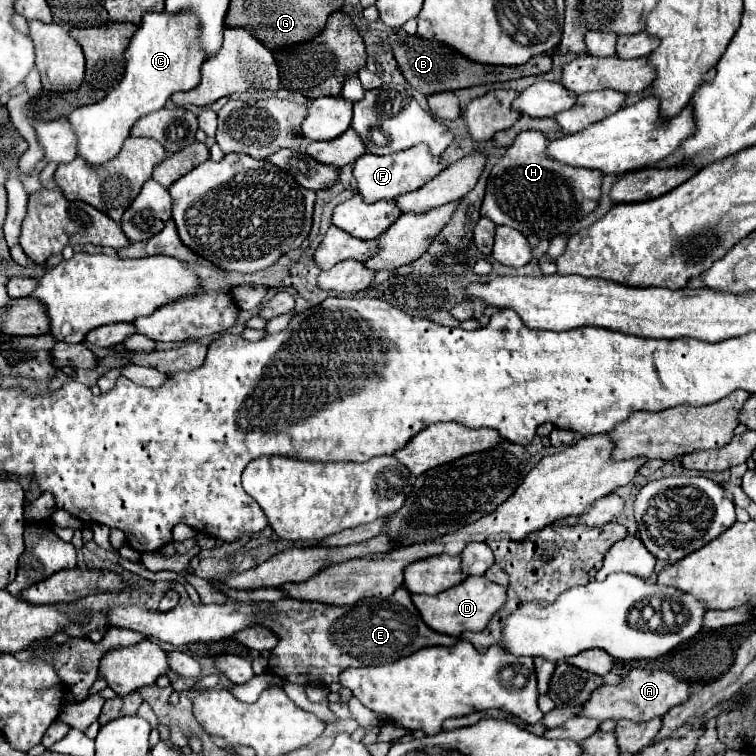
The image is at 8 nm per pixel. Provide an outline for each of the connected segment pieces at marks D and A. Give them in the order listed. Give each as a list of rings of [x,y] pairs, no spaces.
[[[467,576],[461,584],[435,594],[435,596],[421,596],[421,594],[413,594],[413,604],[417,606],[417,610],[423,616],[423,622],[443,634],[451,634],[455,638],[459,638],[465,630],[473,630],[473,632],[481,632],[489,620],[505,606],[507,602],[507,588],[489,582],[485,576]]]
[[[635,668],[631,670],[621,684],[617,686],[599,686],[591,698],[583,704],[579,716],[585,718],[593,718],[593,720],[633,720],[633,722],[647,722],[651,718],[663,716],[669,708],[683,704],[683,700],[687,700],[689,696],[689,684],[683,684],[679,678],[671,676],[669,672],[663,670],[643,670],[643,668]]]

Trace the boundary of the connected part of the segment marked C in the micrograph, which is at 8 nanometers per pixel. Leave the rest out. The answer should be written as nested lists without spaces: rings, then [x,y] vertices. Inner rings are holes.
[[[149,12],[143,16],[125,52],[125,76],[119,86],[97,104],[71,112],[69,122],[79,136],[79,156],[89,164],[103,164],[115,158],[133,124],[155,110],[161,110],[175,92],[191,90],[201,82],[205,52],[199,44],[199,18],[193,12]]]

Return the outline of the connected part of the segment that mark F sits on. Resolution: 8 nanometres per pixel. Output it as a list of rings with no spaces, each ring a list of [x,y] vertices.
[[[417,144],[405,152],[391,154],[391,156],[377,156],[377,154],[363,154],[353,168],[353,176],[359,184],[359,194],[367,202],[377,200],[393,200],[401,194],[419,190],[425,186],[433,176],[437,176],[443,170],[441,158],[433,156],[427,148],[427,144]]]

